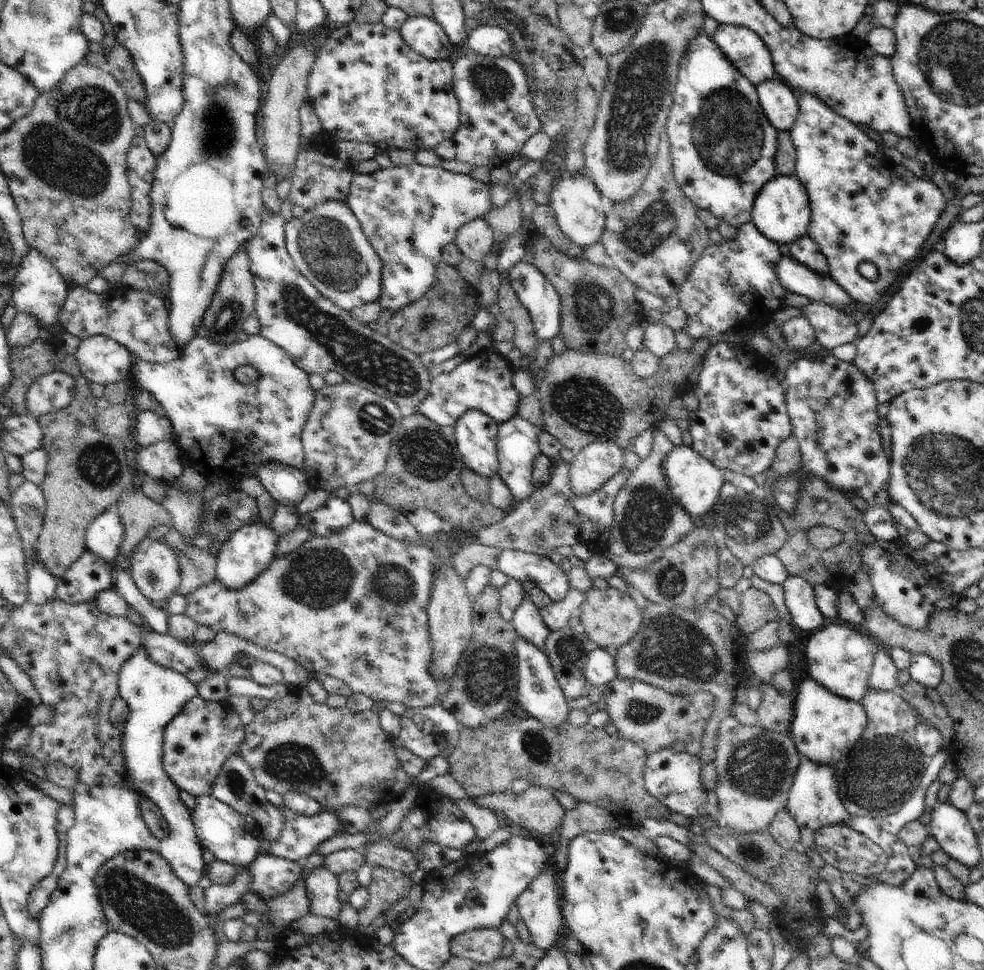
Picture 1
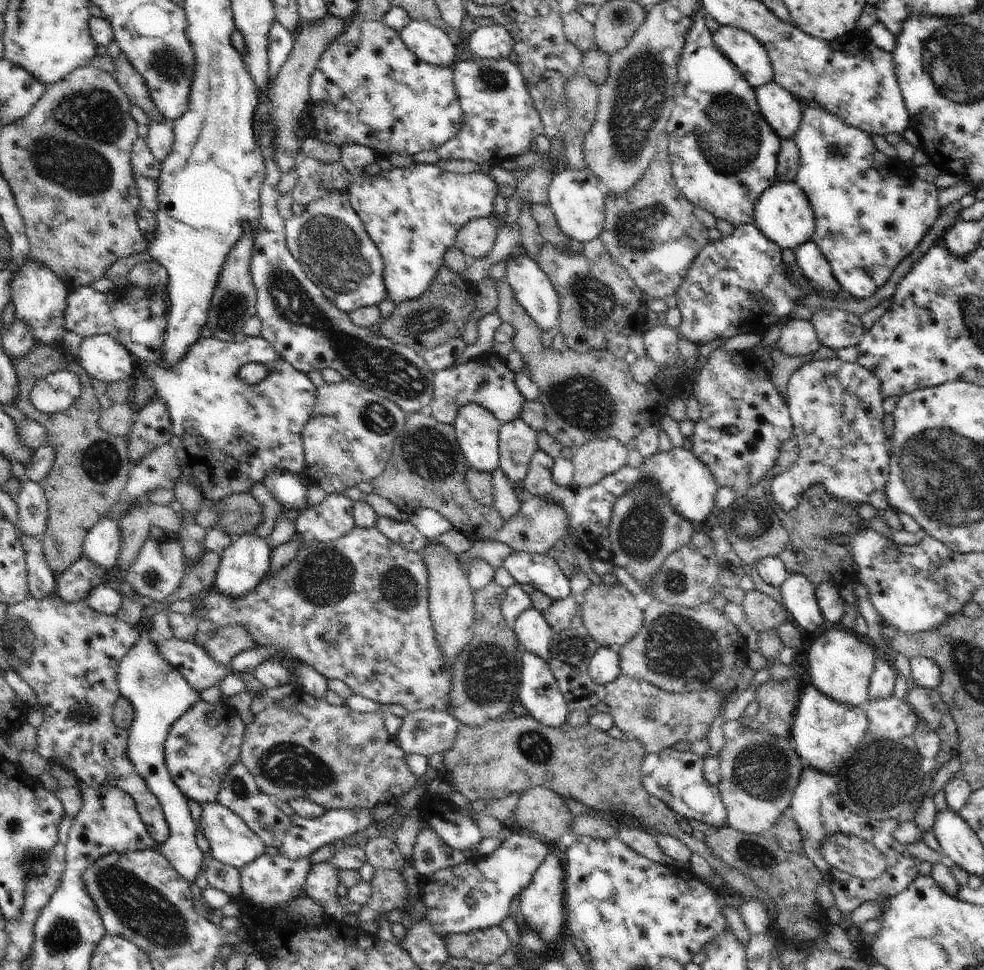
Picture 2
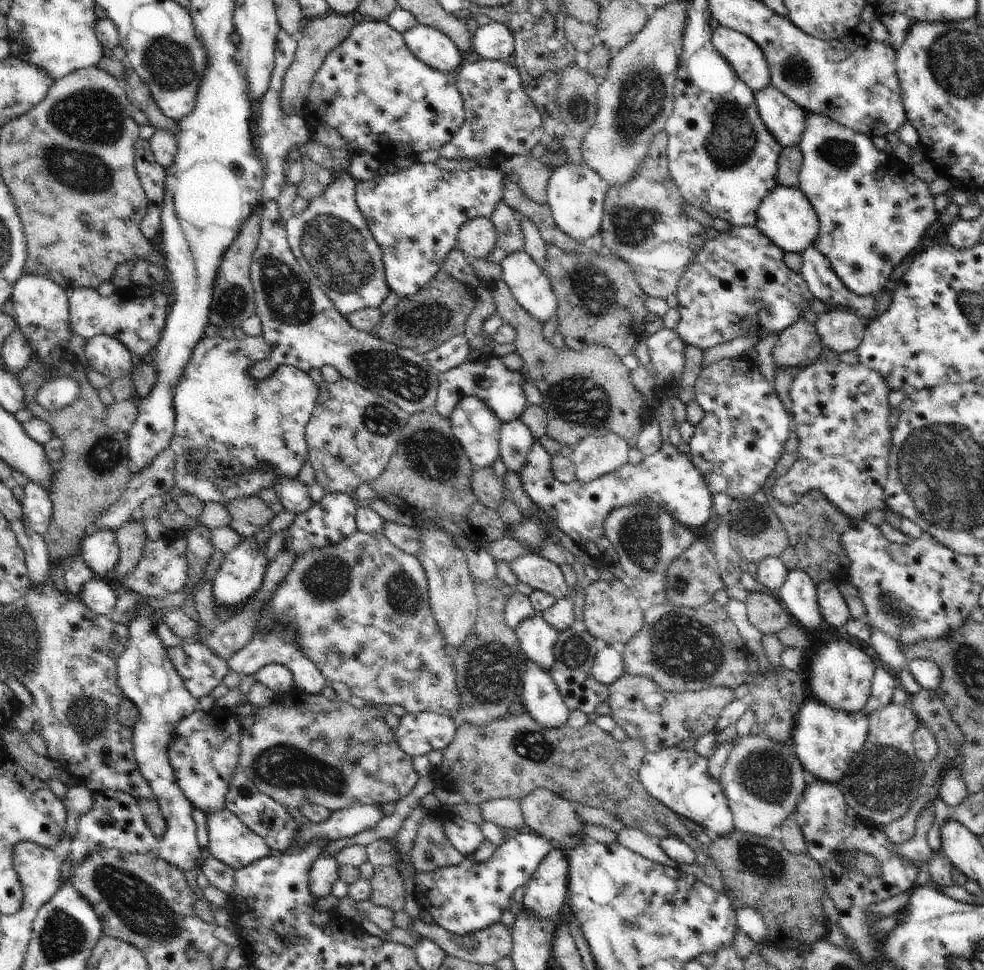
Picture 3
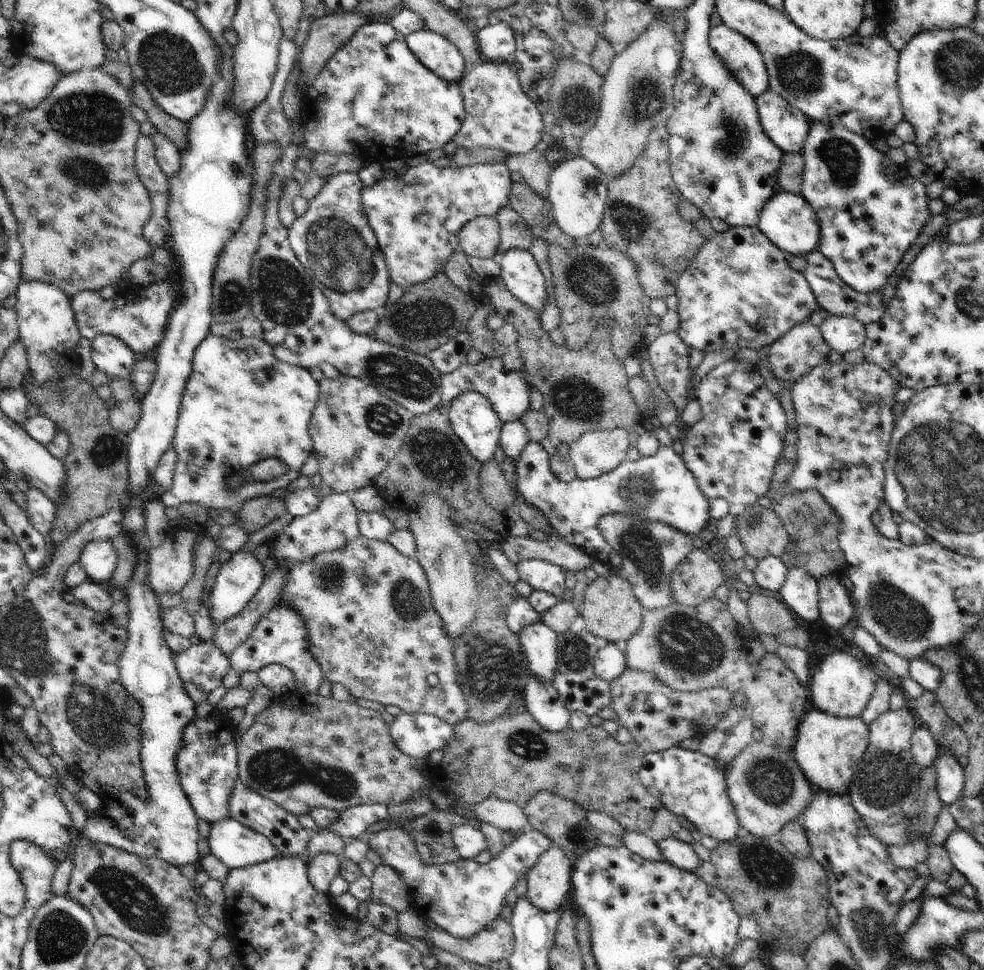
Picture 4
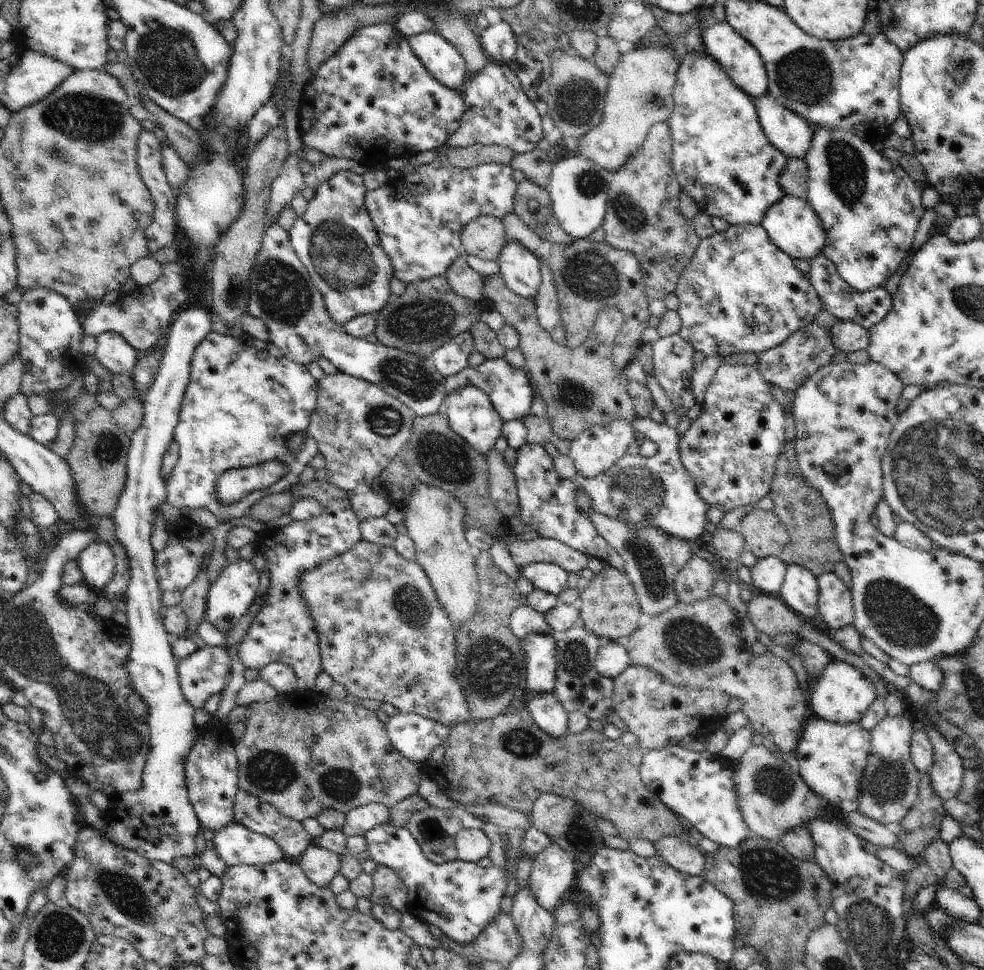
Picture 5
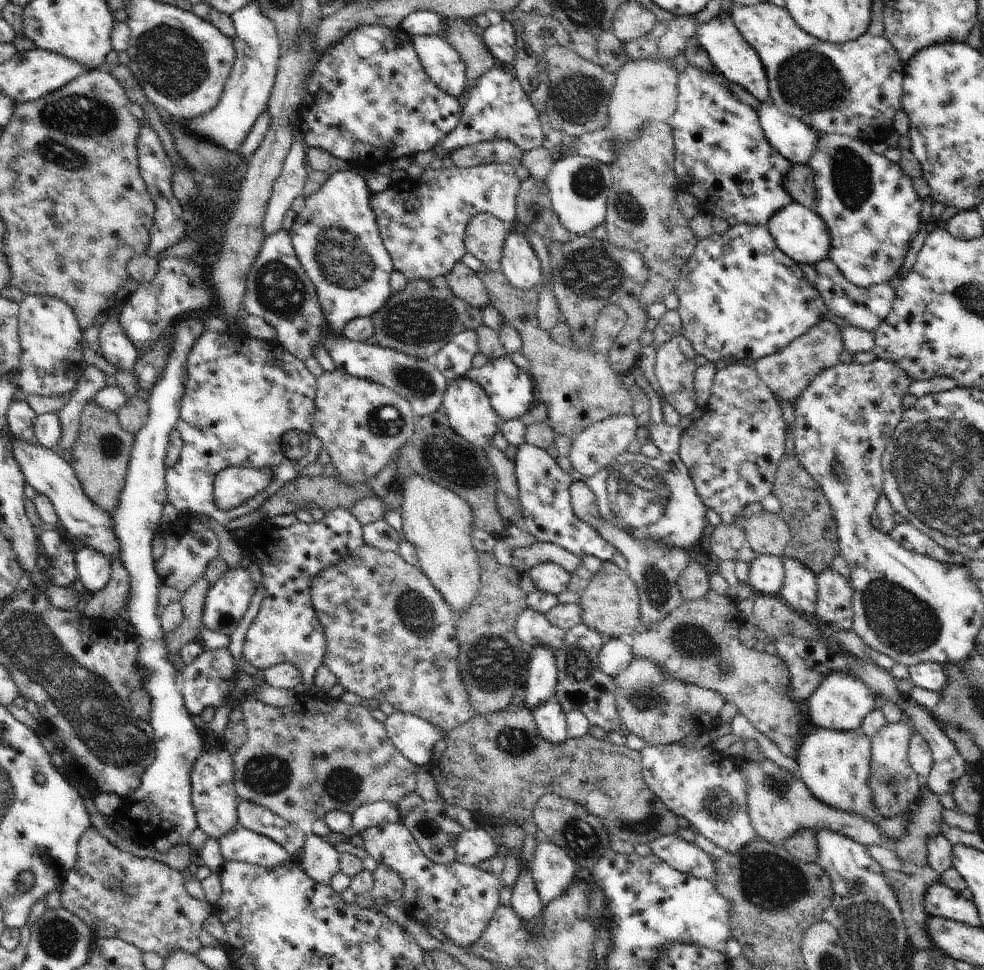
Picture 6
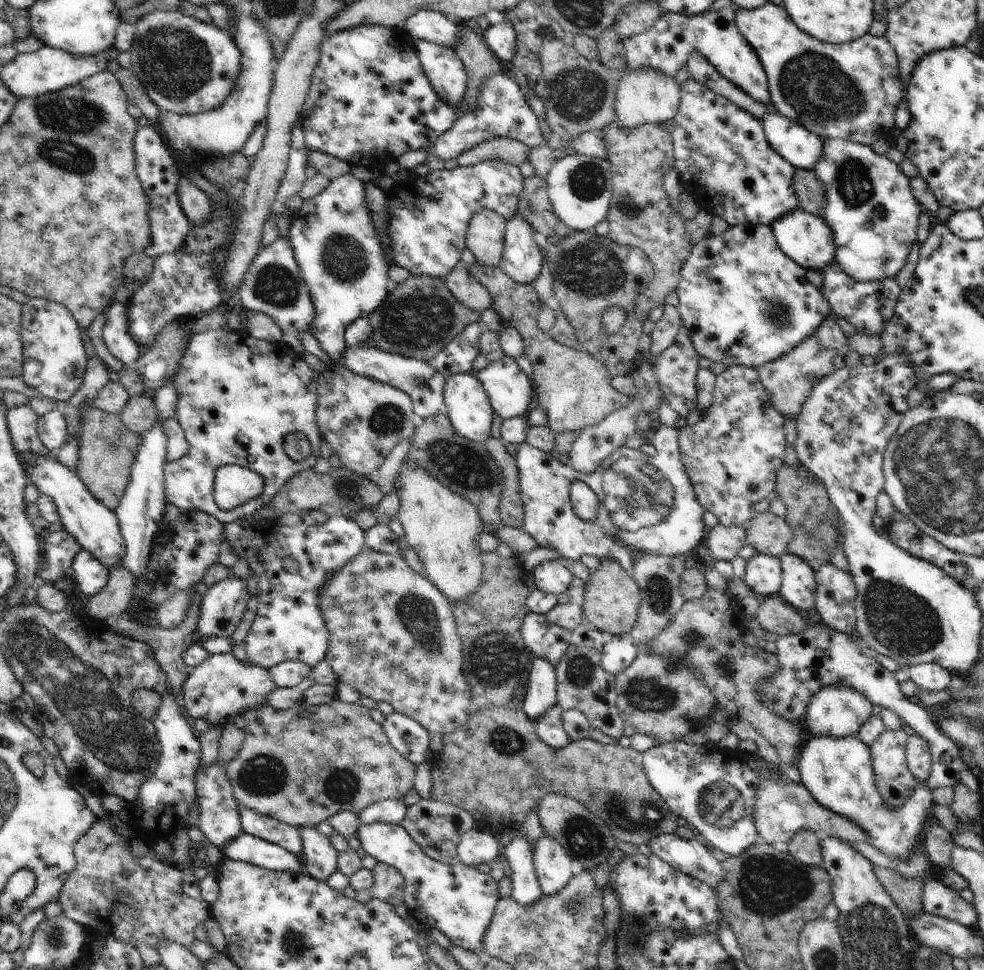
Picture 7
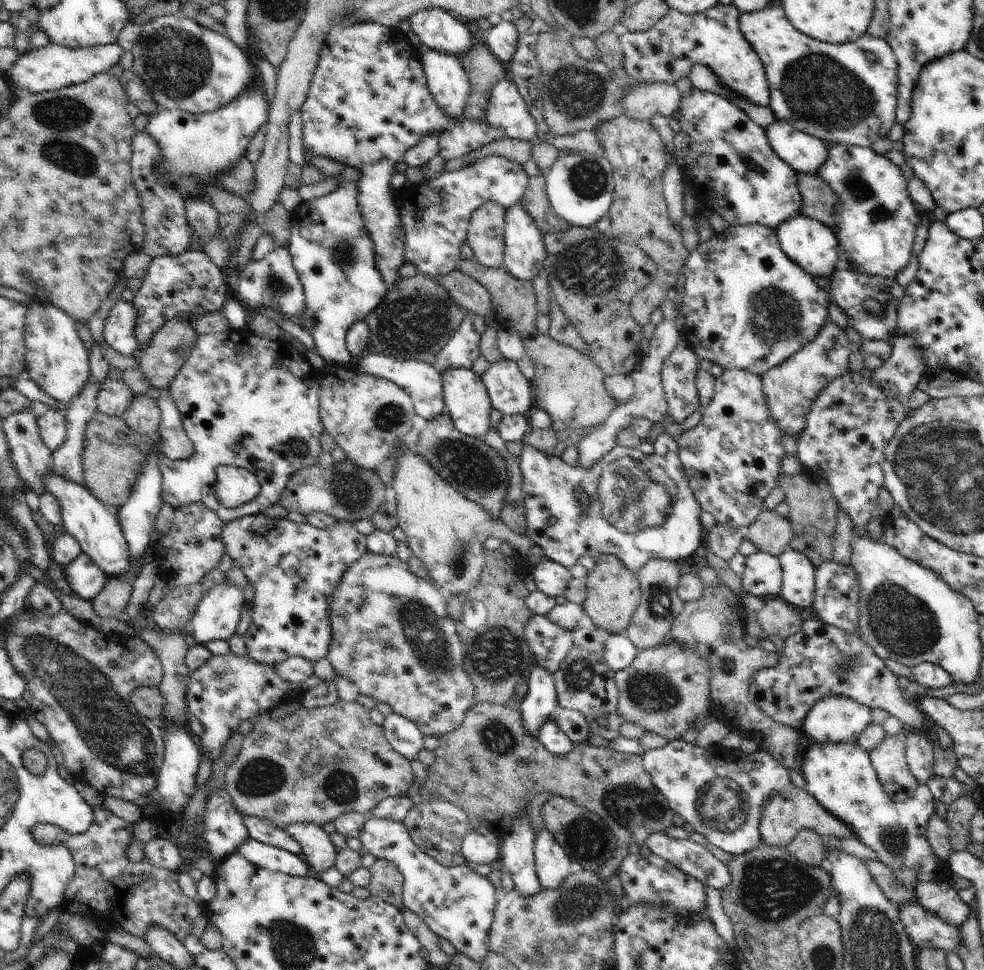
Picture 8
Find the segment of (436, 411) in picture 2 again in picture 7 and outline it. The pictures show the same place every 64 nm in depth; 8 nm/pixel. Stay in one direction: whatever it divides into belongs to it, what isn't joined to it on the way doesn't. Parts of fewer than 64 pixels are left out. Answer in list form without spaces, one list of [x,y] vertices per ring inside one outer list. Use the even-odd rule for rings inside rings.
[[[504,355],[481,371],[472,371],[484,386],[496,415],[503,419],[526,416],[535,405],[535,389],[516,360]]]

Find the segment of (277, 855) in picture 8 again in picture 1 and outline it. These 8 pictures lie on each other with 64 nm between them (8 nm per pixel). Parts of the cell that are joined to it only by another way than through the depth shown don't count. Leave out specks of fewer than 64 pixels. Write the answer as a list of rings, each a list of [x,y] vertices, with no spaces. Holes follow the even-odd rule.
[[[212,795],[196,796],[196,807],[191,813],[194,824],[195,836],[199,845],[206,851],[212,852],[218,861],[232,864],[236,867],[250,865],[259,855],[259,849],[263,840],[260,834],[247,827],[244,816],[230,806],[215,800]]]

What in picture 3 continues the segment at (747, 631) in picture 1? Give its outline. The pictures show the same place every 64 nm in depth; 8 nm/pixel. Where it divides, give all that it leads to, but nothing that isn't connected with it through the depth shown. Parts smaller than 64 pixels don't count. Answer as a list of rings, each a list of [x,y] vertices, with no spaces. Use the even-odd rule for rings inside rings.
[[[752,591],[744,604],[748,612],[748,621],[763,635],[778,634],[794,622],[775,594]]]

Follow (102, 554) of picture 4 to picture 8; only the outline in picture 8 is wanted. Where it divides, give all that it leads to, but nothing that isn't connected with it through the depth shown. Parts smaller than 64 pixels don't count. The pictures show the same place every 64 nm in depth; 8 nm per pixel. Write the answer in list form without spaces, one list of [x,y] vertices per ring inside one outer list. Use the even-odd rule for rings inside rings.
[[[84,552],[58,572],[57,577],[63,577],[68,582],[72,594],[89,601],[94,600],[102,592],[109,579]]]

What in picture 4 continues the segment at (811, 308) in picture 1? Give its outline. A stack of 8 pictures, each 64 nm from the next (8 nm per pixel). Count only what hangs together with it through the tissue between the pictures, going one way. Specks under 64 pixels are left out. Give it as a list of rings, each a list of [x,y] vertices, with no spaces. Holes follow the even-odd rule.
[[[830,315],[819,328],[826,344],[842,355],[860,349],[866,342],[864,324],[851,316]]]

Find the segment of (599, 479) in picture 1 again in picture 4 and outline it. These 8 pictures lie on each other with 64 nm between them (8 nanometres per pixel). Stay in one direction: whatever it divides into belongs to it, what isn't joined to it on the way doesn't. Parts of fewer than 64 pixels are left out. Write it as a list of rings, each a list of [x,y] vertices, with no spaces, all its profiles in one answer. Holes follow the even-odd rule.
[[[624,428],[585,432],[567,454],[578,478],[593,479],[618,468],[627,459],[630,432]]]

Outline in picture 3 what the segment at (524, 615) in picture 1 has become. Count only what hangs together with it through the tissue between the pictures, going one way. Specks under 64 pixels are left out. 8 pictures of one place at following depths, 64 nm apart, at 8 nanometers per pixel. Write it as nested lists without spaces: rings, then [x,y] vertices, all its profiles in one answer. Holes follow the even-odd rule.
[[[540,613],[526,618],[515,632],[526,658],[549,672],[555,662],[553,651],[559,633],[546,623]]]

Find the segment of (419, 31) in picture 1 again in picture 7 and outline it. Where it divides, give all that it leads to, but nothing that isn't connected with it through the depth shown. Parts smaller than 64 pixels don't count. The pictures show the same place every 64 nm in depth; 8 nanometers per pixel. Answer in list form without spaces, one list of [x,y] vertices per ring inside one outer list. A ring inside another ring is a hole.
[[[413,39],[413,42],[434,92],[458,111],[468,88],[468,76],[458,52],[427,40]]]

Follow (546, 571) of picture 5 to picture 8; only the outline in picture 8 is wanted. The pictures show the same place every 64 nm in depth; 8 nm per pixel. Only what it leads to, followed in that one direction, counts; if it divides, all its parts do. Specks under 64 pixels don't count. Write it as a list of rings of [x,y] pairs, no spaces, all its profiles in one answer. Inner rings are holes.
[[[546,559],[533,567],[531,573],[537,589],[554,598],[564,594],[573,578],[568,568],[559,562]]]

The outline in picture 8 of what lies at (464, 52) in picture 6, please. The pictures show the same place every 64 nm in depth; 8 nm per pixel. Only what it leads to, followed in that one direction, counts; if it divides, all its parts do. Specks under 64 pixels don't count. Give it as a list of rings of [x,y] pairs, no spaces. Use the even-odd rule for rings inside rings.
[[[476,39],[472,44],[472,52],[468,52],[468,56],[462,56],[461,63],[471,84],[470,98],[466,102],[463,118],[474,122],[484,121],[490,104],[490,92],[500,80],[508,78],[508,73],[487,45]]]

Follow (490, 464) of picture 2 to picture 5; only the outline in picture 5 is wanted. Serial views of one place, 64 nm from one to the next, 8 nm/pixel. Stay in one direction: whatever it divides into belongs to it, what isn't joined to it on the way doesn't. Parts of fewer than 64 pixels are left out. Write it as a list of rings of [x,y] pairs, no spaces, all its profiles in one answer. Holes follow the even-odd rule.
[[[464,386],[456,388],[454,392],[447,394],[444,400],[443,411],[448,419],[450,428],[459,434],[482,456],[487,457],[494,449],[494,443],[501,435],[502,425],[505,423],[496,412],[490,397],[476,386]]]

